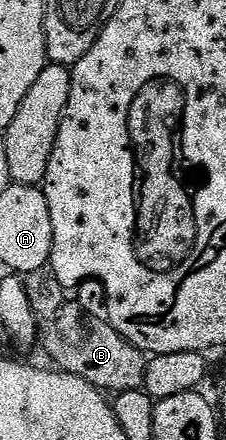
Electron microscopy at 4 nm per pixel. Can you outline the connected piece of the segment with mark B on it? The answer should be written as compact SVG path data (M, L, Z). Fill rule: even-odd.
M38 273L24 276L27 285L27 298L31 300L31 309L35 309L37 330L39 332L40 350L45 350L54 359L56 366L75 377L83 377L91 385L95 385L102 393L120 393L135 391L145 386L145 370L149 364L146 352L141 351L131 341L127 341L112 325L108 318L93 315L88 319L85 311L73 299L68 299L67 289L59 285L59 281L51 273Z

